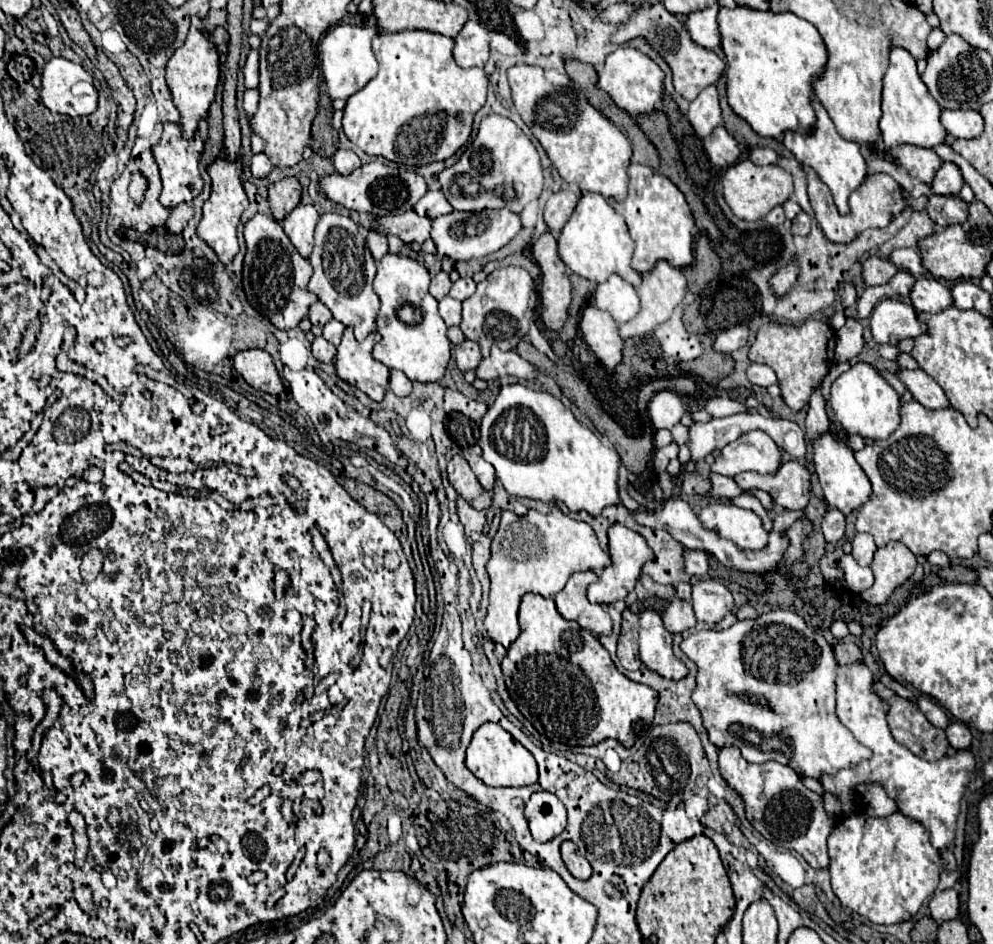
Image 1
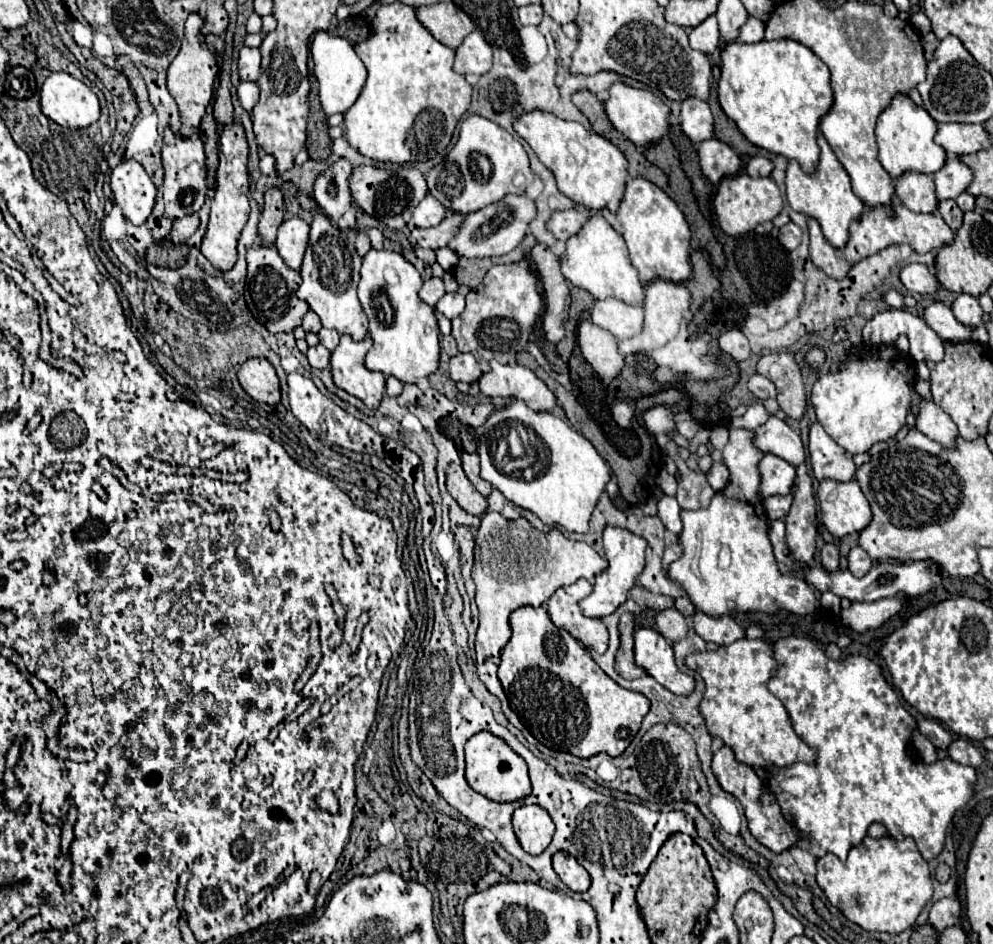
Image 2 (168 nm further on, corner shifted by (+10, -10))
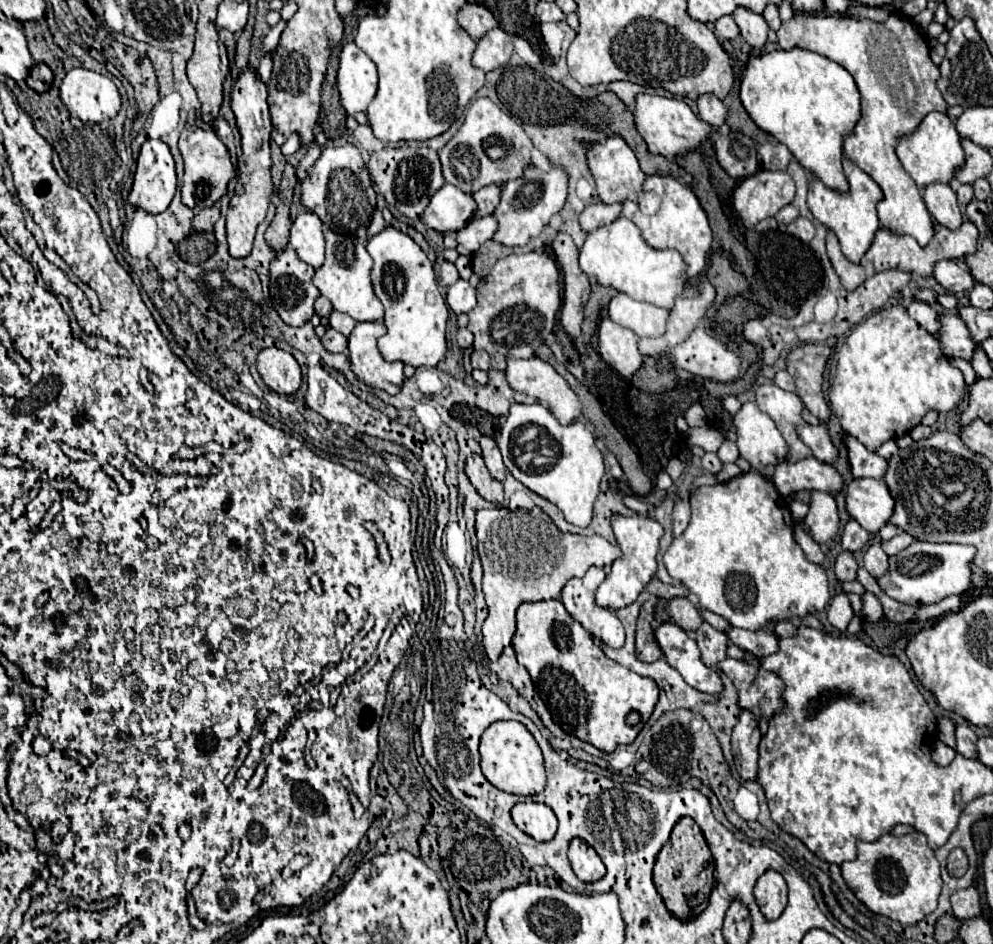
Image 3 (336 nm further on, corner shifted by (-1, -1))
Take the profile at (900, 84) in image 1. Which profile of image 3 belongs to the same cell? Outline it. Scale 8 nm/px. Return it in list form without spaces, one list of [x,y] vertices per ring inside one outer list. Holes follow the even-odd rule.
[[[930,112],[914,134],[900,140],[896,152],[904,170],[912,176],[912,180],[920,190],[936,182],[950,184],[954,180],[954,172],[964,166],[964,150],[960,146],[960,136],[956,132],[956,126],[946,114],[940,112]]]

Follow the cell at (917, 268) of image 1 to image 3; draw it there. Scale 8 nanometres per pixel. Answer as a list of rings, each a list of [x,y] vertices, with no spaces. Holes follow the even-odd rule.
[[[954,260],[938,262],[936,270],[934,270],[934,278],[952,294],[972,290],[974,284],[976,284],[976,280],[972,278],[970,270],[964,264],[954,262]]]

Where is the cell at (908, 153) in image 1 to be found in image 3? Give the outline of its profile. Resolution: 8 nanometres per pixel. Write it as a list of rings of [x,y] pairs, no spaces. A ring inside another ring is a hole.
[[[930,184],[924,188],[922,198],[926,202],[926,208],[934,216],[934,220],[950,230],[958,230],[962,224],[962,212],[960,204],[956,200],[956,194],[948,184]]]

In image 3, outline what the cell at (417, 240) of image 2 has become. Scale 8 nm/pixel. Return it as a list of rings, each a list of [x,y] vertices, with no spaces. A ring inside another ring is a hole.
[[[484,186],[482,190],[474,192],[472,196],[474,196],[474,200],[478,202],[478,210],[476,210],[476,216],[474,216],[474,218],[478,218],[478,216],[488,216],[488,214],[498,206],[498,202],[500,202],[500,192],[502,192],[500,186]]]

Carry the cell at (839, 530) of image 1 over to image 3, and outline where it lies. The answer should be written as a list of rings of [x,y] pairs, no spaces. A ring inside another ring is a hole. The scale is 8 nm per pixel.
[[[842,552],[838,558],[836,558],[836,578],[838,582],[854,582],[856,580],[856,570],[858,570],[858,564],[852,556],[852,552]]]

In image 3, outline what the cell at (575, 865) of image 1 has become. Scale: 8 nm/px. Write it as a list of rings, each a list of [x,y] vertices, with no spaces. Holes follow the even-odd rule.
[[[574,838],[570,842],[568,858],[570,858],[574,874],[584,882],[596,882],[606,874],[606,866],[596,854],[596,850],[580,838]]]

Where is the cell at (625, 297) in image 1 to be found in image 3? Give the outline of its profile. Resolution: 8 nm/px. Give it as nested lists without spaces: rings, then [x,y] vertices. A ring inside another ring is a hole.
[[[628,294],[614,296],[608,312],[616,324],[634,330],[638,336],[662,336],[666,332],[668,312],[654,304],[638,302]]]

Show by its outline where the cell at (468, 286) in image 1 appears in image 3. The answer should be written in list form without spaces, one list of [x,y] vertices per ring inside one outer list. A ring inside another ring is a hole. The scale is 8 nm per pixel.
[[[458,280],[448,288],[448,306],[454,314],[470,312],[476,306],[476,290],[466,280]]]

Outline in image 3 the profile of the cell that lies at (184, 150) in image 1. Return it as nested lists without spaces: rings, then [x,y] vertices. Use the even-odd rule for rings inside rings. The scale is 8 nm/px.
[[[196,122],[186,124],[178,146],[186,164],[182,178],[182,202],[192,210],[214,206],[226,194],[228,182],[236,176],[228,148],[222,144],[222,140],[216,136],[214,130],[204,130],[196,126]]]

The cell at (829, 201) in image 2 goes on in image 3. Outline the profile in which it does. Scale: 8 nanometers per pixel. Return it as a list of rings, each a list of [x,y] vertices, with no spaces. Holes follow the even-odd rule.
[[[844,158],[844,172],[846,172],[846,178],[850,182],[850,192],[840,194],[840,192],[826,188],[820,180],[812,180],[810,190],[808,190],[808,208],[820,224],[824,224],[828,230],[832,230],[838,236],[838,242],[842,246],[844,256],[850,262],[858,264],[862,254],[866,254],[866,250],[874,242],[874,234],[880,228],[876,204],[882,200],[882,190],[866,172],[862,172],[848,158]]]

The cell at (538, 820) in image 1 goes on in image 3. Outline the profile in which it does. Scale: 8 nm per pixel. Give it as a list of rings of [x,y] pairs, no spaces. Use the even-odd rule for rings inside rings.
[[[528,800],[528,802],[516,804],[510,814],[512,814],[514,824],[522,832],[532,836],[536,842],[548,842],[556,834],[558,820],[556,820],[556,814],[546,804]]]

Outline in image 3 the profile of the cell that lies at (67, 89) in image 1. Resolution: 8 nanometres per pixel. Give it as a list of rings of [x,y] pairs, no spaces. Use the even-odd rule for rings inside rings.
[[[72,68],[60,86],[60,98],[70,116],[82,122],[104,122],[118,114],[122,106],[116,84],[92,70]]]

